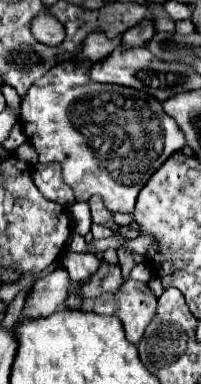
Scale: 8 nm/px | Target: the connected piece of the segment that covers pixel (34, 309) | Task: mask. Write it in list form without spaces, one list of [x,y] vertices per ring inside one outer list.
[[[64,266],[46,274],[44,278],[40,278],[32,286],[32,290],[26,298],[26,304],[24,304],[22,318],[26,318],[26,316],[34,316],[34,318],[36,316],[48,316],[56,310],[62,310],[66,300],[68,300],[70,286],[72,286],[72,280],[70,280],[70,274]]]

